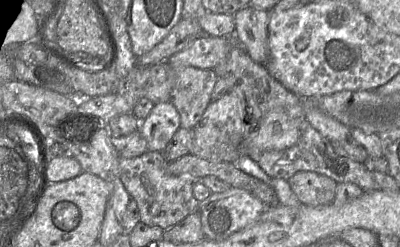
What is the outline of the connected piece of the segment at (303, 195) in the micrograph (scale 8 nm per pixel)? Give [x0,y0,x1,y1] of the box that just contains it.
[288,171,337,206]

